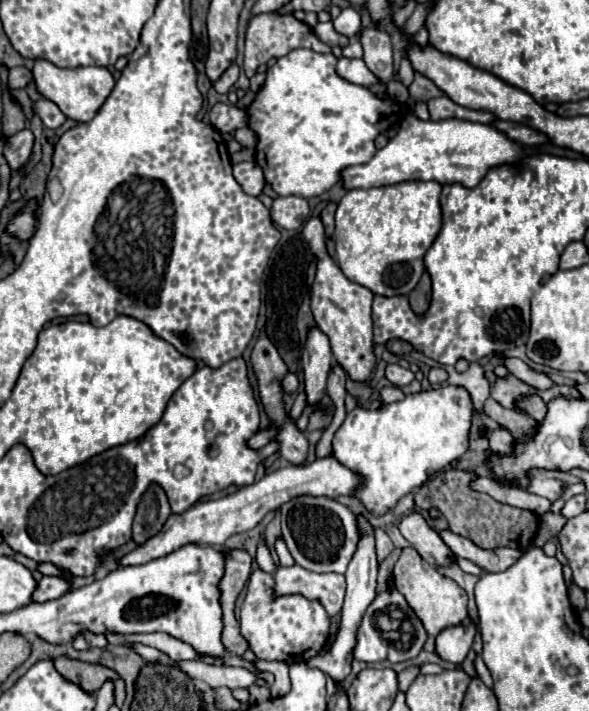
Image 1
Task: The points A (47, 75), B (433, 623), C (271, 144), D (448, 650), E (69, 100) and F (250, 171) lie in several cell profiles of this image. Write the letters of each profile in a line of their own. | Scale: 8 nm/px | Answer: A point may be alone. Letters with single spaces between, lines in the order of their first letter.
A E
B
C
D
F

